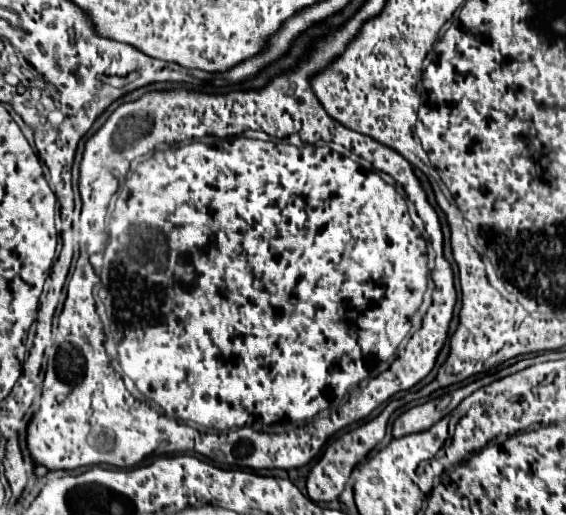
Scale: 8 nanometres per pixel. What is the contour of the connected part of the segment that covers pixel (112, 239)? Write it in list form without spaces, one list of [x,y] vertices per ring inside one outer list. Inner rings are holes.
[[[300,61],[300,63],[298,63],[298,65],[296,65],[296,69],[292,69],[292,71],[286,71],[286,73],[280,73],[280,75],[276,75],[276,77],[274,77],[274,79],[270,79],[270,81],[268,81],[268,83],[266,83],[266,85],[264,85],[264,89],[258,89],[258,91],[252,91],[252,89],[250,89],[250,91],[244,91],[244,90],[239,90],[239,89],[238,89],[238,90],[232,90],[232,91],[230,91],[230,93],[202,93],[202,91],[192,91],[192,89],[186,89],[186,87],[178,87],[178,89],[170,89],[170,91],[150,91],[150,93],[146,93],[146,95],[144,95],[144,97],[140,97],[140,99],[136,99],[136,101],[128,101],[128,103],[122,103],[122,105],[120,105],[120,107],[118,107],[118,109],[116,109],[116,111],[114,111],[114,113],[112,113],[112,115],[110,115],[110,117],[108,117],[108,119],[106,119],[106,123],[104,123],[104,125],[102,125],[102,127],[100,127],[100,129],[98,129],[98,131],[96,131],[96,135],[94,135],[94,137],[90,137],[90,139],[88,139],[88,141],[86,141],[86,147],[84,147],[84,157],[82,157],[82,163],[80,163],[80,181],[78,181],[78,189],[80,189],[80,197],[82,197],[82,215],[80,215],[80,238],[79,238],[79,244],[80,244],[80,257],[78,257],[78,261],[76,261],[76,269],[74,269],[74,275],[72,275],[72,279],[70,279],[70,283],[68,283],[68,297],[66,297],[66,301],[64,301],[64,309],[62,309],[62,313],[60,313],[60,317],[58,317],[58,331],[56,331],[56,339],[54,339],[54,347],[52,347],[52,353],[50,353],[50,357],[48,357],[48,367],[46,367],[46,375],[44,375],[44,385],[42,385],[42,403],[40,403],[40,409],[38,409],[38,411],[36,411],[36,413],[34,413],[34,417],[32,417],[32,419],[30,419],[30,423],[28,423],[28,427],[26,427],[26,445],[28,445],[28,451],[30,451],[30,457],[32,457],[32,459],[34,459],[34,463],[36,463],[36,465],[44,465],[44,467],[46,467],[46,469],[48,469],[48,471],[56,471],[56,469],[76,469],[76,467],[86,467],[86,465],[96,465],[96,463],[108,463],[108,465],[114,465],[114,467],[132,467],[132,465],[136,465],[136,463],[140,463],[140,461],[142,461],[142,459],[146,459],[146,457],[150,457],[150,455],[170,455],[170,453],[198,453],[198,455],[202,455],[202,457],[206,457],[206,459],[210,459],[210,461],[214,461],[214,463],[216,463],[216,465],[228,465],[228,467],[238,467],[238,469],[294,469],[294,467],[302,467],[302,465],[306,465],[306,463],[310,463],[310,461],[312,461],[312,459],[314,459],[314,457],[316,457],[316,455],[318,455],[318,453],[320,453],[320,449],[322,449],[322,447],[324,447],[324,445],[326,445],[326,441],[328,441],[328,439],[330,439],[330,437],[332,437],[332,435],[334,435],[334,433],[338,433],[338,431],[340,431],[340,429],[344,429],[344,427],[348,427],[348,425],[352,425],[352,423],[356,423],[356,421],[362,421],[362,419],[366,419],[366,417],[368,417],[368,415],[370,415],[370,413],[372,413],[372,411],[374,411],[374,409],[376,409],[376,407],[380,407],[380,405],[382,405],[382,403],[384,403],[384,401],[386,401],[386,399],[390,399],[390,397],[392,397],[392,395],[394,395],[394,393],[398,393],[398,391],[404,391],[404,389],[410,389],[410,387],[414,387],[414,385],[416,385],[416,383],[420,383],[420,381],[422,381],[422,379],[424,379],[424,377],[426,377],[426,375],[428,375],[428,373],[430,373],[430,371],[432,371],[432,367],[434,367],[434,363],[436,363],[436,359],[438,359],[438,353],[440,353],[440,349],[442,349],[442,347],[444,347],[444,343],[446,343],[446,341],[448,341],[448,327],[450,327],[450,321],[452,321],[452,317],[454,317],[454,305],[456,305],[456,289],[454,289],[454,273],[452,273],[452,265],[450,265],[450,263],[448,263],[448,261],[446,261],[446,257],[444,257],[444,253],[442,253],[442,243],[444,243],[444,237],[442,237],[442,225],[440,225],[440,219],[438,219],[438,213],[436,213],[436,209],[434,209],[434,207],[432,207],[432,205],[430,205],[430,203],[428,203],[428,197],[426,197],[426,191],[424,191],[424,187],[422,187],[422,183],[420,183],[420,179],[418,179],[418,177],[416,177],[416,173],[414,173],[414,169],[412,169],[412,165],[410,165],[410,163],[408,163],[408,161],[406,161],[406,159],[404,159],[404,157],[402,157],[402,155],[398,155],[398,153],[396,153],[396,151],[394,151],[394,149],[390,149],[390,147],[386,147],[386,145],[382,145],[382,143],[378,143],[378,141],[376,141],[376,139],[372,139],[372,137],[368,137],[368,135],[362,135],[362,133],[356,133],[356,131],[350,131],[350,129],[346,129],[346,127],[344,127],[344,125],[340,125],[340,123],[338,123],[338,121],[334,121],[334,119],[330,119],[330,117],[328,117],[328,113],[326,113],[326,111],[324,111],[324,107],[322,107],[322,105],[320,105],[320,103],[318,103],[318,99],[316,99],[316,97],[314,97],[314,95],[312,95],[312,89],[310,89],[310,77],[312,77],[312,75],[314,75],[314,71],[318,71],[318,67],[314,67],[314,69],[310,69],[310,67],[304,67],[304,65],[302,65],[302,61]],[[246,129],[262,129],[262,131],[266,131],[266,133],[268,133],[268,135],[271,135],[271,136],[276,136],[276,137],[277,137],[277,138],[278,138],[278,139],[284,139],[284,137],[285,137],[285,138],[286,138],[286,137],[288,137],[288,136],[289,136],[289,135],[292,135],[292,134],[294,134],[294,133],[298,133],[298,135],[300,135],[300,137],[302,137],[302,141],[318,141],[318,139],[324,139],[324,141],[336,141],[336,143],[340,143],[340,145],[339,145],[339,144],[336,144],[336,143],[334,143],[334,142],[329,142],[329,143],[327,143],[327,144],[328,144],[328,145],[310,145],[310,143],[304,143],[304,145],[302,145],[302,147],[296,147],[296,145],[290,145],[290,143],[264,143],[264,141],[256,141],[256,139],[248,139],[248,137],[232,137],[232,135],[234,135],[234,133],[238,133],[238,135],[240,135],[240,133],[242,133],[242,131],[246,131]],[[204,135],[214,135],[214,139],[208,139],[208,141],[200,141],[200,137],[204,137]],[[192,137],[194,137],[194,139],[196,139],[196,141],[190,141],[190,143],[186,143],[186,145],[180,145],[180,147],[174,147],[174,149],[164,149],[164,151],[156,151],[156,153],[154,153],[154,155],[152,155],[152,157],[148,157],[148,159],[146,159],[146,161],[145,161],[145,160],[142,160],[142,155],[144,155],[144,153],[148,153],[148,151],[150,151],[150,149],[154,149],[154,145],[156,145],[156,143],[162,143],[162,141],[166,141],[166,143],[178,143],[178,141],[184,141],[184,139],[192,139]],[[341,145],[344,145],[344,147],[346,147],[346,149],[350,149],[350,151],[354,151],[354,153],[356,153],[356,155],[360,155],[360,157],[364,157],[364,159],[362,159],[362,158],[360,158],[360,157],[356,157],[356,156],[355,156],[355,160],[356,160],[356,161],[354,161],[354,159],[352,159],[352,155],[353,155],[353,154],[352,154],[352,153],[351,153],[351,157],[346,157],[346,155],[342,155],[342,153],[338,153],[338,151],[341,151],[341,149],[342,149],[342,150],[343,150],[343,148],[341,148]],[[365,159],[368,159],[368,161],[370,161],[370,163],[372,163],[372,165],[374,165],[374,167],[376,167],[376,169],[378,169],[378,171],[384,171],[384,173],[383,173],[383,172],[379,172],[379,175],[378,175],[378,173],[374,173],[374,171],[368,171],[368,170],[374,170],[374,168],[373,168],[373,167],[372,167],[372,165],[371,165],[371,164],[370,164],[370,163],[369,163],[369,162],[368,162],[368,161],[367,161],[367,160],[365,160]],[[385,173],[390,173],[390,175],[392,175],[392,177],[394,177],[394,179],[396,179],[396,181],[398,181],[398,183],[400,183],[400,185],[402,185],[402,187],[404,187],[404,191],[406,191],[406,195],[408,195],[408,197],[410,197],[410,199],[412,199],[412,201],[414,201],[414,204],[413,204],[413,203],[412,203],[412,202],[409,202],[409,201],[408,201],[408,202],[407,202],[407,203],[406,203],[406,199],[404,199],[404,197],[402,197],[402,195],[400,195],[400,194],[404,194],[404,191],[403,191],[403,188],[402,188],[402,187],[401,187],[401,186],[398,186],[398,185],[397,185],[397,187],[396,187],[396,185],[390,185],[390,183],[395,183],[395,181],[394,181],[394,179],[393,179],[393,178],[392,178],[392,177],[391,177],[391,176],[390,176],[390,175],[388,175],[388,174],[385,174]],[[423,221],[424,221],[424,229],[426,229],[426,233],[428,233],[428,237],[430,237],[430,241],[432,241],[432,247],[434,247],[434,250],[433,250],[433,249],[432,249],[432,247],[431,247],[431,244],[430,244],[430,242],[427,242],[427,245],[426,245],[426,239],[424,239],[424,237],[422,237],[422,233],[420,233],[420,231],[418,231],[418,229],[419,229],[419,230],[422,230],[422,223],[423,223]],[[174,231],[178,231],[178,257],[174,257],[174,249],[170,249],[170,237],[174,237]],[[158,285],[160,285],[160,289],[162,289],[162,291],[168,291],[168,293],[160,293],[160,291],[158,291],[158,295],[160,295],[160,297],[158,297],[158,305],[160,305],[160,307],[158,307],[158,309],[154,309],[154,317],[146,317],[146,297],[142,297],[142,289],[158,289]],[[100,288],[104,288],[104,289],[105,289],[105,290],[106,290],[106,291],[107,291],[107,294],[106,294],[106,296],[105,296],[105,298],[103,298],[103,299],[102,299],[102,298],[101,298],[101,297],[100,297],[100,296],[99,296],[99,295],[98,295],[98,292],[99,292],[99,290],[100,290]],[[408,331],[410,331],[410,332],[412,332],[412,333],[410,333],[410,335],[412,335],[412,337],[410,337],[410,341],[408,341],[408,345],[406,345],[406,349],[404,349],[404,351],[402,351],[402,353],[400,353],[400,357],[398,357],[398,361],[394,361],[394,365],[390,365],[390,369],[386,369],[386,371],[384,371],[384,373],[380,373],[380,379],[370,379],[370,385],[366,385],[366,387],[360,387],[360,383],[362,383],[362,381],[364,381],[364,379],[368,379],[368,377],[372,377],[372,375],[374,375],[374,373],[378,373],[378,371],[380,371],[380,365],[384,365],[384,363],[388,363],[388,361],[392,361],[392,357],[394,357],[394,353],[396,353],[396,349],[398,349],[398,345],[400,345],[400,343],[402,343],[402,339],[404,339],[404,337],[406,337],[406,335],[408,335]],[[346,395],[348,395],[348,397],[350,397],[350,399],[348,399],[348,401],[344,401],[344,397],[346,397]],[[138,399],[140,399],[140,400],[145,400],[145,401],[146,401],[146,400],[147,400],[147,399],[148,399],[148,401],[152,401],[152,403],[156,403],[156,405],[158,405],[158,407],[160,407],[160,411],[158,411],[158,409],[156,409],[156,407],[152,407],[152,405],[148,405],[148,403],[144,403],[144,401],[138,401]],[[332,405],[334,405],[334,407],[336,407],[336,411],[332,411],[332,413],[330,413],[330,415],[328,415],[328,417],[326,417],[326,419],[324,419],[324,417],[316,417],[316,415],[318,415],[318,413],[320,413],[320,411],[326,411],[326,409],[330,409],[330,407],[332,407]],[[186,421],[192,421],[192,423],[198,423],[198,425],[202,425],[202,427],[206,427],[206,429],[208,429],[208,431],[200,431],[200,429],[198,429],[198,427],[194,427],[194,425],[190,425],[190,423],[186,423]],[[284,425],[286,425],[286,427],[290,427],[290,429],[288,429],[288,431],[280,431],[280,427],[284,427]],[[92,429],[100,429],[100,431],[98,431],[98,447],[94,447],[94,445],[92,445],[92,437],[90,437],[90,433],[92,433]]]

